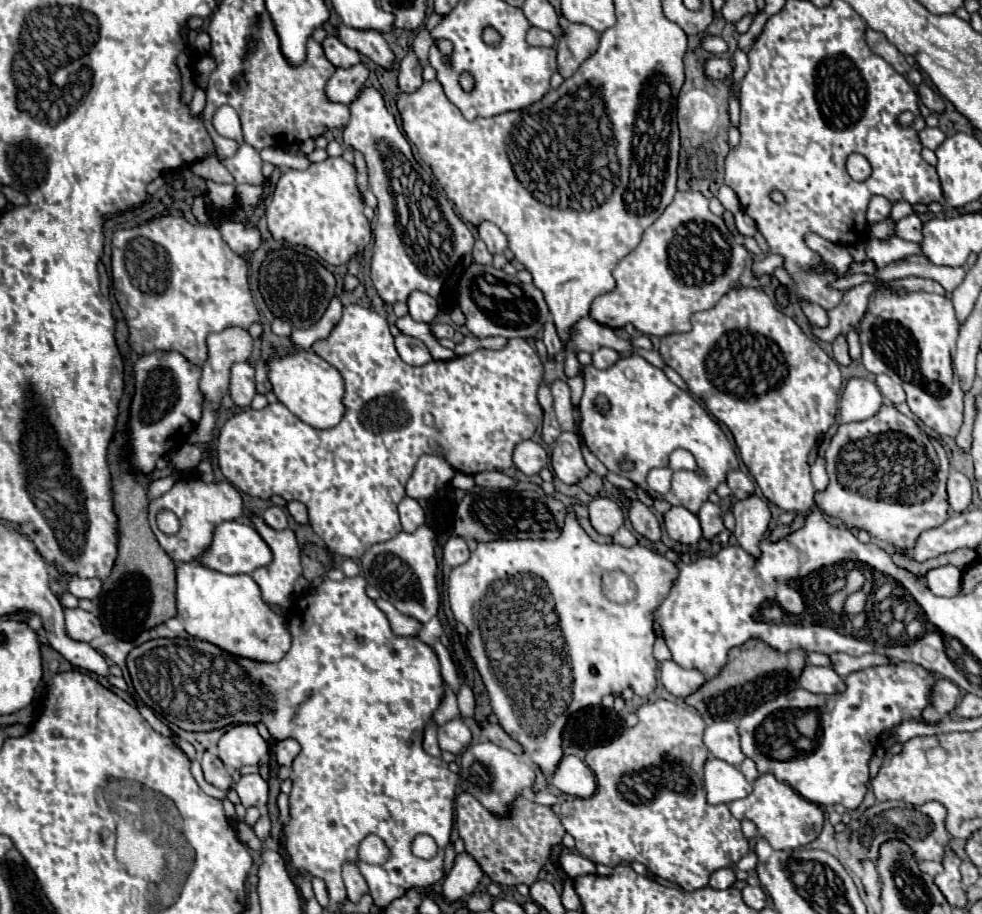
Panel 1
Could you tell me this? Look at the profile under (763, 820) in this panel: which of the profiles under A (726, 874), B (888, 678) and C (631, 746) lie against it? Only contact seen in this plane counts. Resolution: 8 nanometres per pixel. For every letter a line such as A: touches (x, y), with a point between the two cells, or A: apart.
A: apart
B: touches (793, 789)
C: touches (733, 815)

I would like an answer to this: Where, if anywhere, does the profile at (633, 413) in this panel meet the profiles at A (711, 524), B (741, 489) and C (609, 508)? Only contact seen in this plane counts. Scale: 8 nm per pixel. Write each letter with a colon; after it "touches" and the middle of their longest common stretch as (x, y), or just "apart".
A: touches (701, 506)
B: touches (728, 471)
C: apart

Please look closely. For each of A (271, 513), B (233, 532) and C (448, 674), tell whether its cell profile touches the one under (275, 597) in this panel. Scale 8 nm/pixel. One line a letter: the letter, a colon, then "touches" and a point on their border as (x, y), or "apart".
A: touches (271, 526)
B: touches (267, 545)
C: apart

